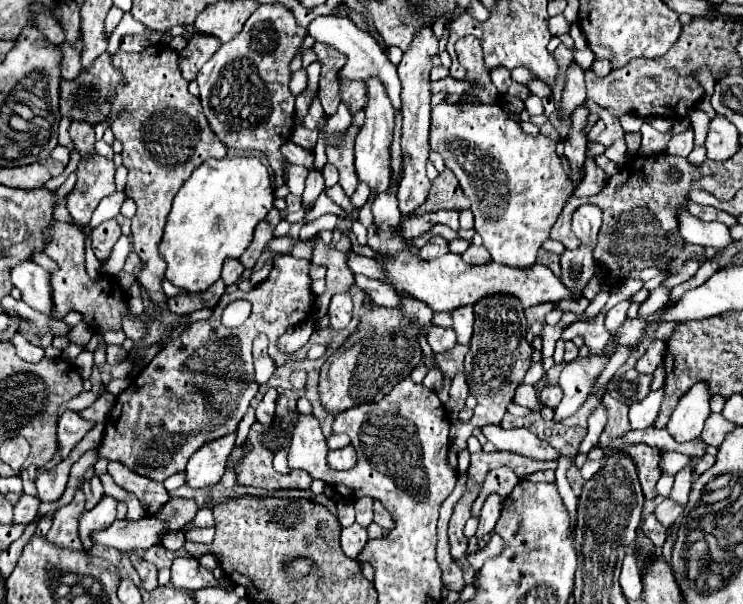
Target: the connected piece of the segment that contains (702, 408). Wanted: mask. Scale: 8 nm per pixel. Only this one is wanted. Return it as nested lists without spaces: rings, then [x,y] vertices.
[[[696,382],[674,408],[666,430],[676,442],[690,442],[700,436],[704,420],[710,416],[710,388],[708,382]]]

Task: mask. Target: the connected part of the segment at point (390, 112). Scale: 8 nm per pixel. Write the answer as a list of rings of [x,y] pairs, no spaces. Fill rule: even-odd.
[[[370,78],[366,80],[368,84],[368,104],[366,104],[366,122],[364,126],[360,128],[358,136],[356,136],[356,172],[358,172],[358,178],[362,182],[366,182],[372,190],[376,190],[378,194],[384,192],[390,184],[390,142],[392,142],[392,128],[394,128],[394,108],[382,88],[382,84],[376,80],[376,78]]]

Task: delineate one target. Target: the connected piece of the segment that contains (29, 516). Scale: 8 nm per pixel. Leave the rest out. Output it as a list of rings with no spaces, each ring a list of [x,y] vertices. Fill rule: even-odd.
[[[20,496],[18,504],[14,506],[14,524],[30,524],[38,514],[38,506],[40,500],[36,496]]]

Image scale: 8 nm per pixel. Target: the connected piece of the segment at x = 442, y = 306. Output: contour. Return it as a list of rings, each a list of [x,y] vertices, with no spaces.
[[[400,252],[394,256],[386,256],[382,266],[388,272],[388,284],[392,284],[398,292],[406,290],[414,298],[426,302],[434,312],[450,312],[454,308],[476,304],[476,300],[490,294],[512,294],[522,300],[524,308],[542,304],[542,302],[558,302],[574,298],[574,292],[566,288],[548,266],[534,264],[532,268],[508,268],[506,264],[496,264],[494,260],[486,264],[468,264],[460,254],[444,254],[436,260],[422,260],[416,254]]]

